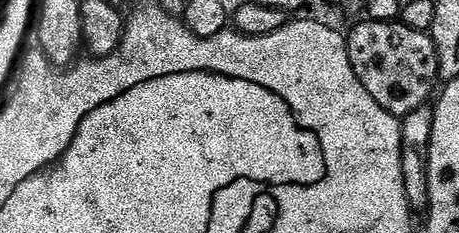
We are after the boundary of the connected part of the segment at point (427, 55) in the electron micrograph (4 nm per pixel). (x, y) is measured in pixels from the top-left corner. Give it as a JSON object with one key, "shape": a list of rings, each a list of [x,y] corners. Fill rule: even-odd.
{"shape":[[[363,20],[346,37],[348,54],[351,58],[352,69],[362,82],[363,88],[371,94],[371,98],[393,116],[404,118],[414,110],[424,107],[433,86],[438,83],[438,56],[433,37],[430,33],[412,30],[400,21],[370,21]]]}

